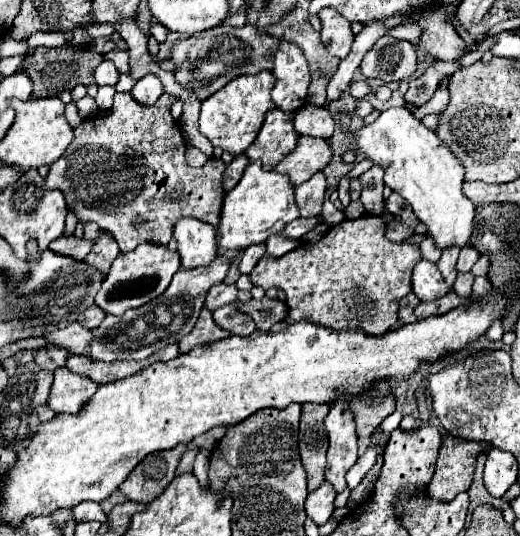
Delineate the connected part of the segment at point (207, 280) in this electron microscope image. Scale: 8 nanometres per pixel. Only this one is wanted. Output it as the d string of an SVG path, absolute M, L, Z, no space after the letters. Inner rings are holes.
M217 257L213 265L201 267L201 269L181 269L169 289L145 303L143 307L137 309L127 309L123 315L107 315L95 329L93 329L93 339L89 351L85 351L85 357L91 361L103 361L103 363L113 363L113 361L135 361L135 359L147 359L155 351L161 351L165 345L179 343L181 337L191 333L191 329L197 323L199 311L203 309L205 295L209 289L217 283L221 283L227 275L229 269L229 259Z

